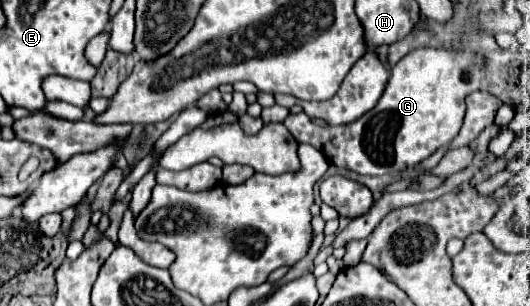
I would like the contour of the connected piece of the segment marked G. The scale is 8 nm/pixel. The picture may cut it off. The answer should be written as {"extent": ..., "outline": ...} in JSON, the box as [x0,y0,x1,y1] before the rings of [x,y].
{"extent":[284,47,486,175],"outline":[[[422,47],[422,49],[410,51],[406,57],[402,57],[392,67],[388,85],[386,85],[380,101],[376,103],[376,107],[372,111],[368,111],[360,119],[346,123],[346,125],[336,125],[336,127],[316,127],[306,113],[298,113],[298,115],[288,115],[284,125],[294,135],[294,139],[298,143],[314,145],[316,149],[320,149],[326,155],[328,161],[332,159],[332,163],[336,167],[346,167],[346,169],[362,173],[362,175],[396,173],[396,171],[416,167],[420,161],[430,157],[438,147],[444,147],[458,135],[462,121],[464,121],[464,111],[466,111],[464,99],[470,93],[480,89],[484,77],[486,77],[486,59],[466,47],[460,47],[460,49]]]}

